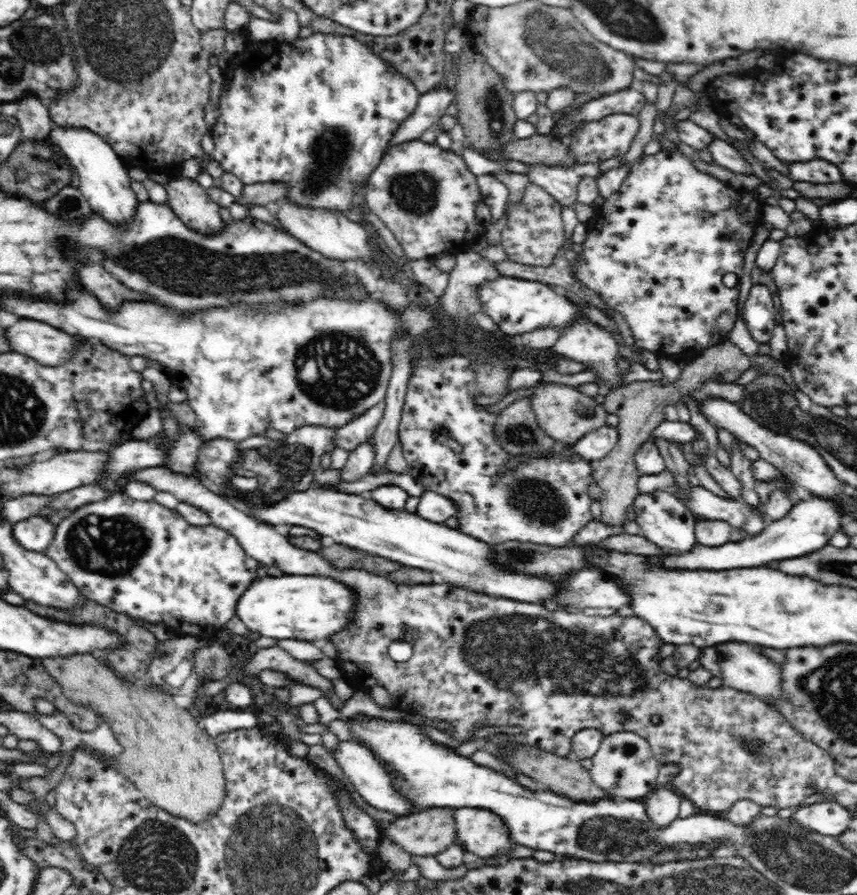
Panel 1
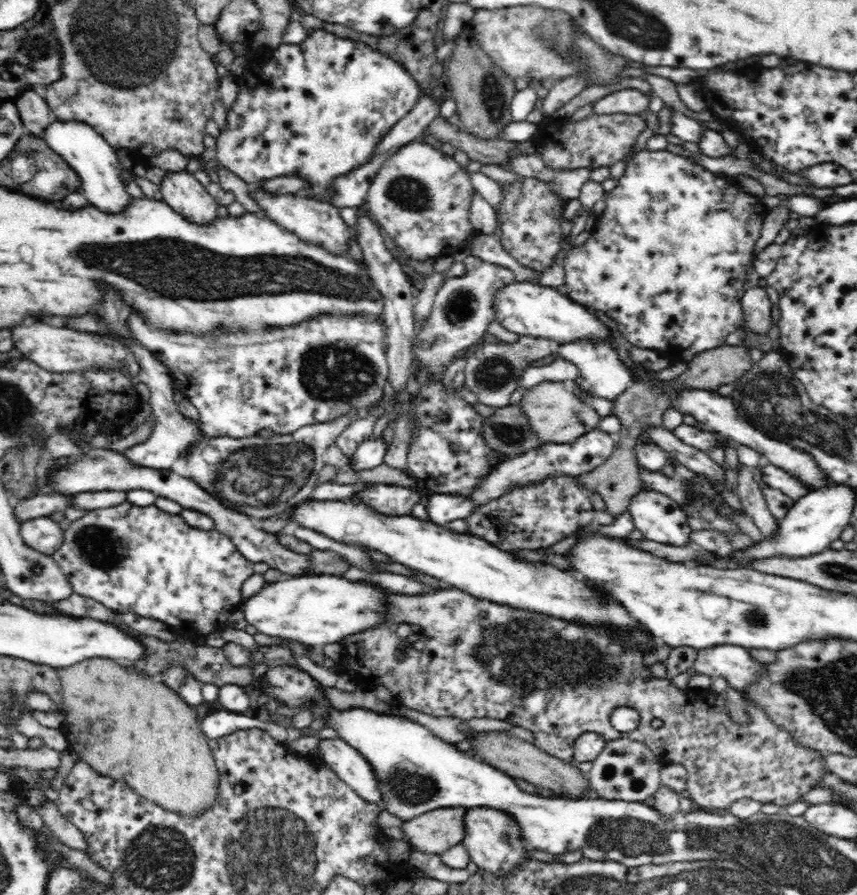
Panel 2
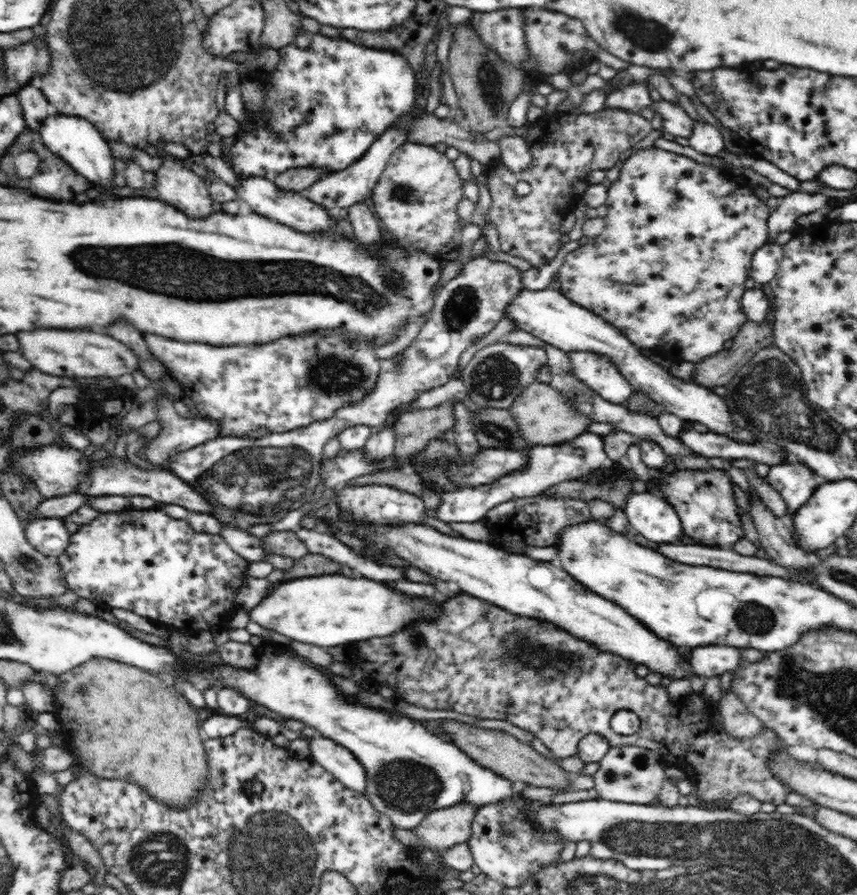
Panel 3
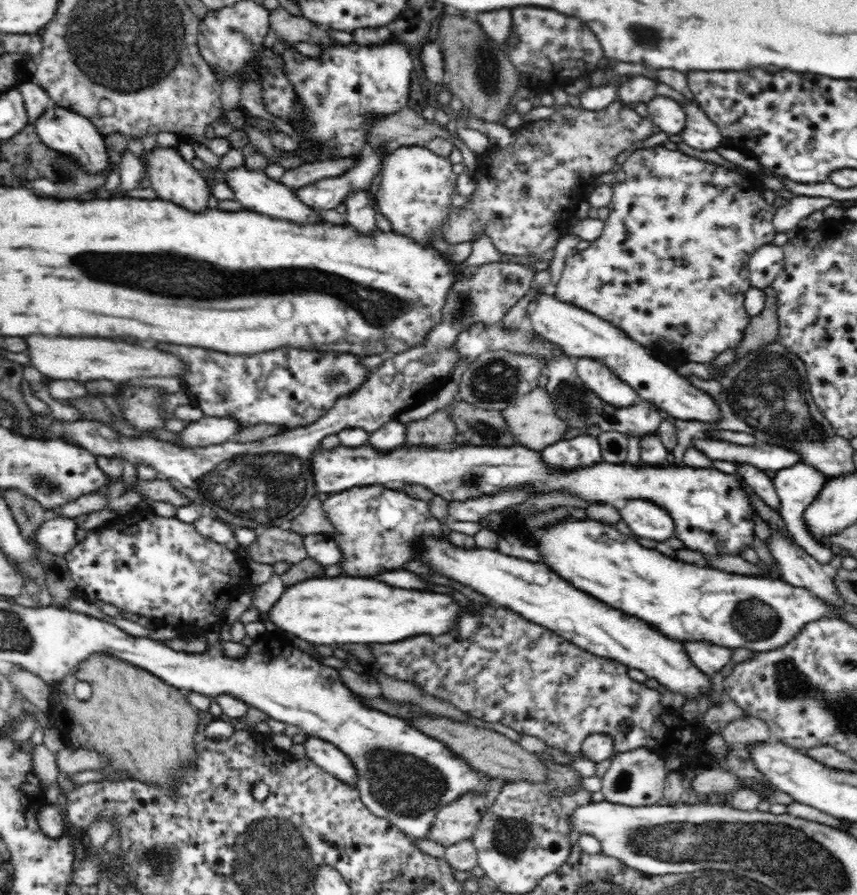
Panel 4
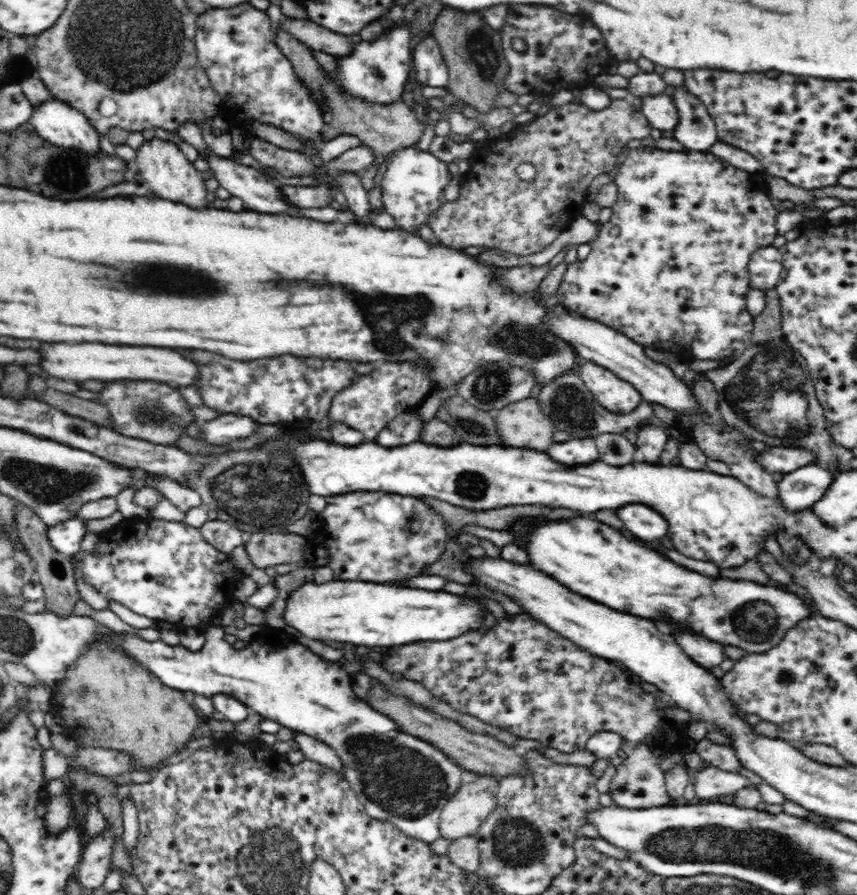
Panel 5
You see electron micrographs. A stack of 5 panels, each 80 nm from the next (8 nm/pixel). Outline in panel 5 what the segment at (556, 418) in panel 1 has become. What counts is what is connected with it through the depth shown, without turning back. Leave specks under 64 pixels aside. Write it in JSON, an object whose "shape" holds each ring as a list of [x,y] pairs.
{"shape":[[[532,397],[495,411],[495,425],[504,446],[538,451],[548,450],[556,432],[552,420],[542,412],[539,400]]]}

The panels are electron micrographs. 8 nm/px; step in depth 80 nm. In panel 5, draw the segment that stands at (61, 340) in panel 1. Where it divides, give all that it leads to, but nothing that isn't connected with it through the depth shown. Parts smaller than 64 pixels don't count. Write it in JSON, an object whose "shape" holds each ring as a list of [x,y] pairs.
{"shape":[[[42,344],[42,368],[62,380],[160,380],[190,386],[200,370],[176,350],[166,348],[134,348],[114,344]]]}

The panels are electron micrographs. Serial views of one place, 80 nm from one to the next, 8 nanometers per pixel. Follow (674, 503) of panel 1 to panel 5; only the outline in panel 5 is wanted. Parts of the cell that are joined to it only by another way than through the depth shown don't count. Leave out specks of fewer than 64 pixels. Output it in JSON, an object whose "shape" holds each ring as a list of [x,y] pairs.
{"shape":[[[627,504],[618,508],[616,513],[625,528],[646,542],[656,543],[667,535],[667,520],[644,504]]]}

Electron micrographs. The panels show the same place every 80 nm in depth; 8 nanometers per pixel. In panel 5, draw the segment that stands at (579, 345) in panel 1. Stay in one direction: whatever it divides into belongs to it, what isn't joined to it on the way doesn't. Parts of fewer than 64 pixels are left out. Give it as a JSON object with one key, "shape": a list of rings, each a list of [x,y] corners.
{"shape":[[[583,360],[578,370],[581,380],[584,381],[586,388],[594,395],[597,402],[601,404],[606,410],[615,412],[616,414],[628,414],[632,410],[636,410],[642,402],[641,394],[630,385],[628,381],[621,380],[606,368],[600,367],[591,361]]]}

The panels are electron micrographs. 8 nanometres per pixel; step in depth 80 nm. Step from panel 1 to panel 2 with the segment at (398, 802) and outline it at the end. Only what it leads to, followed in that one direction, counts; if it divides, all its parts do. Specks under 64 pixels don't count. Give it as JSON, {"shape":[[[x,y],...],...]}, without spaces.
{"shape":[[[339,739],[321,740],[317,749],[320,762],[333,770],[360,798],[378,803],[383,808],[381,792],[378,790],[380,783],[376,781],[376,773],[362,753]]]}

